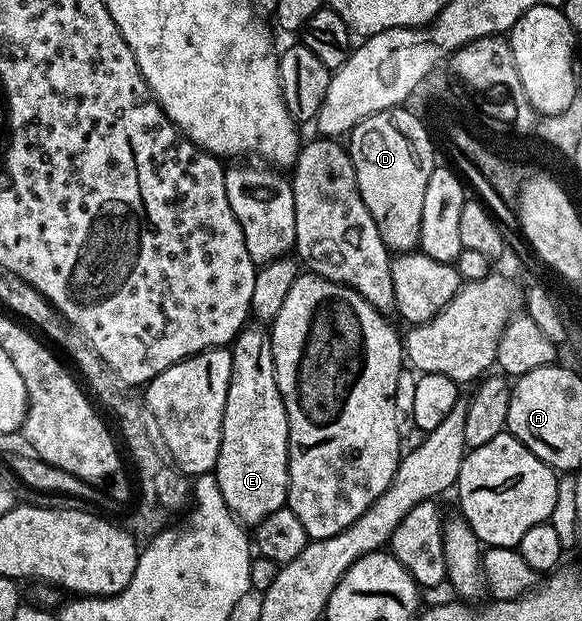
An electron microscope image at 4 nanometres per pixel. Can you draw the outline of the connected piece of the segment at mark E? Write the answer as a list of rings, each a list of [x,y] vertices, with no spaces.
[[[249,324],[241,329],[230,348],[230,387],[226,391],[222,439],[214,472],[226,507],[237,521],[255,527],[266,515],[285,508],[288,500],[288,416],[278,391],[269,330]]]

